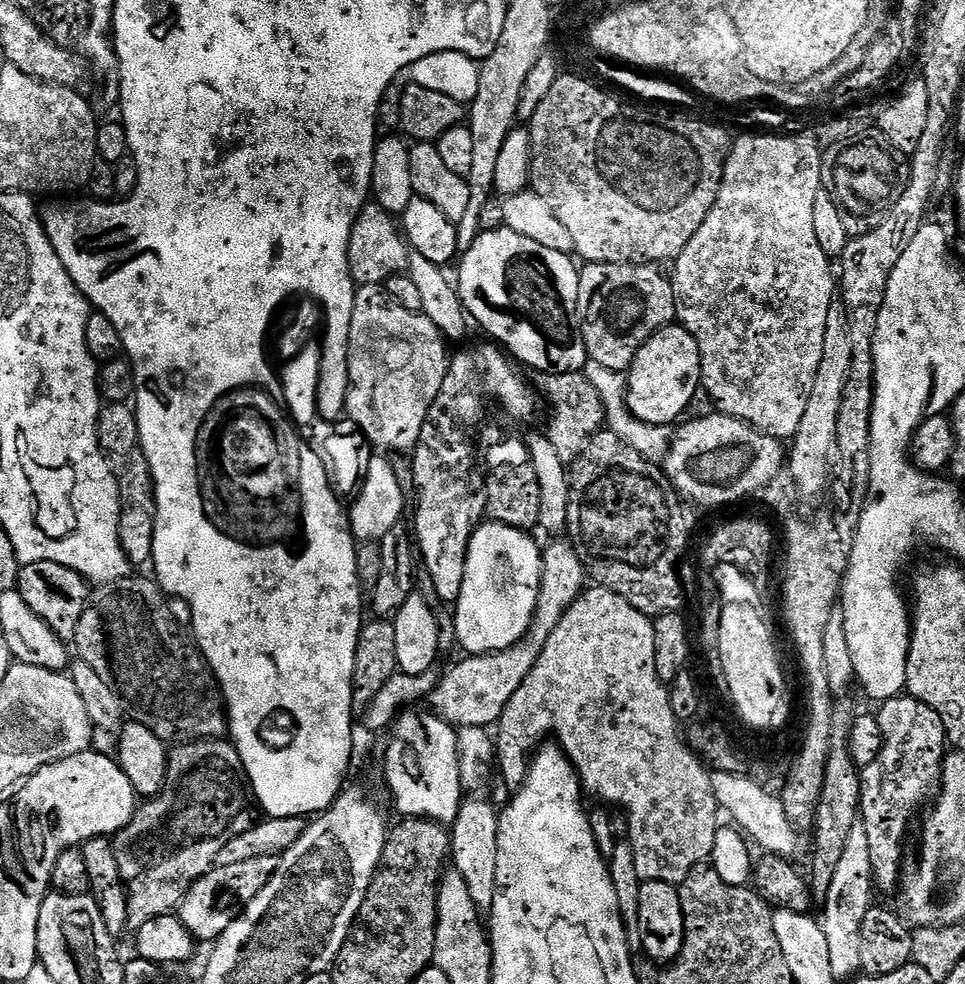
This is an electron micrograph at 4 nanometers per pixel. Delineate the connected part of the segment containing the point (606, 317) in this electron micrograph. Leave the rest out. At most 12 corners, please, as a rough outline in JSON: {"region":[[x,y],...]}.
{"region":[[651,264],[580,268],[588,359],[627,373],[676,320]]}

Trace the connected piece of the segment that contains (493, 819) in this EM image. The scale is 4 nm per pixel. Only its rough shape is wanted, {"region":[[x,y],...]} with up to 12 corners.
{"region":[[484,798],[461,803],[450,864],[481,910],[498,882],[498,819]]}

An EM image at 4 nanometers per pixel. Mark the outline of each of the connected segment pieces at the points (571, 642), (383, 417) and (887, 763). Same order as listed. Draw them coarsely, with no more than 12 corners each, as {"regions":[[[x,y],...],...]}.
{"regions":[[[589,587],[494,725],[512,790],[553,732],[628,811],[641,881],[711,861],[718,805],[654,623]],[[357,287],[347,419],[408,454],[450,352],[423,312]],[[926,702],[875,717],[860,769],[875,887],[895,893],[908,827],[939,793],[949,742]]]}

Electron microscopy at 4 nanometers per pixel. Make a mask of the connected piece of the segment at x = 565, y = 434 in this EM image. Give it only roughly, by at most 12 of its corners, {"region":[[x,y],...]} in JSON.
{"region":[[541,372],[548,440],[571,466],[605,427],[583,372]]}

